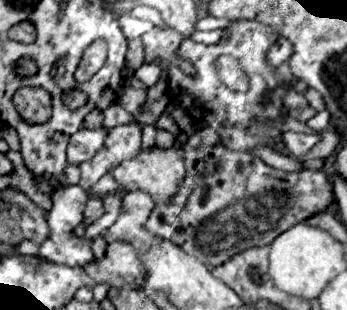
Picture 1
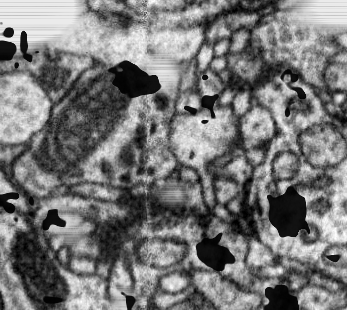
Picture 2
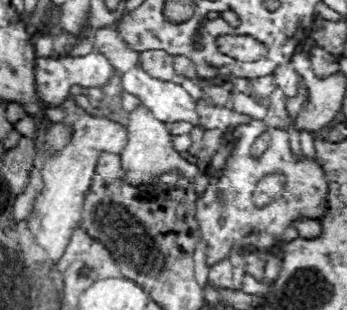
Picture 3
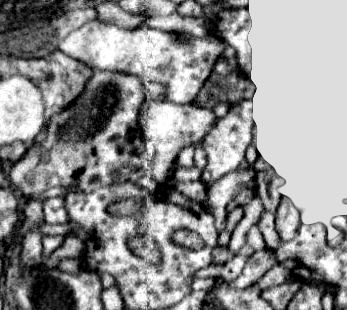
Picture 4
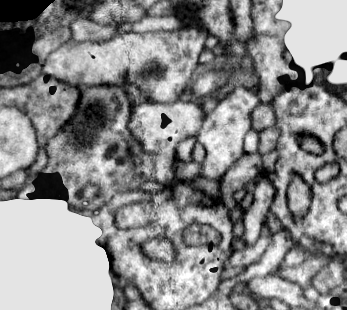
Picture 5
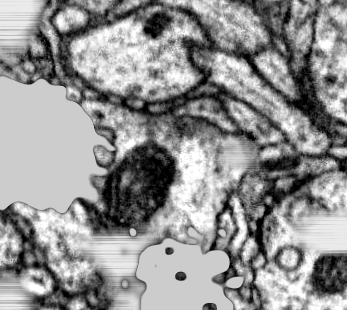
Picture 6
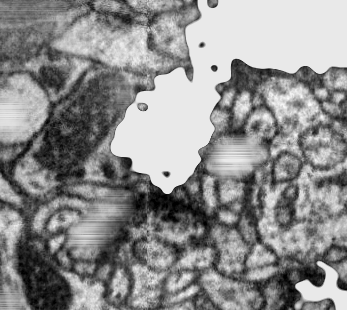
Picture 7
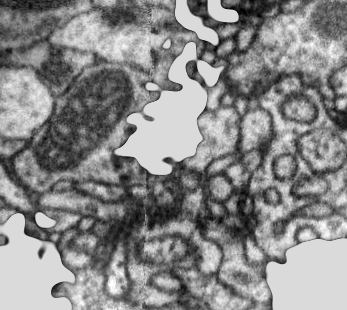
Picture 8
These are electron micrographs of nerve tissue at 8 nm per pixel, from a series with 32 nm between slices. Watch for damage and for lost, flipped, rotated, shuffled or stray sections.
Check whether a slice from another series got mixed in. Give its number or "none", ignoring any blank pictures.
6

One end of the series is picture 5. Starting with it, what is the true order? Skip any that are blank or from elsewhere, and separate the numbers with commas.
5, 4, 3, 1, 7, 2, 8

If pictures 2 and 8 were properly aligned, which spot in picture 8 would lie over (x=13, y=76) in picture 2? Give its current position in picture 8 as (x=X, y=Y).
(x=16, y=71)

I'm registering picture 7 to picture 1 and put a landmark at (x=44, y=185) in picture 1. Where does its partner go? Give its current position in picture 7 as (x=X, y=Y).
(x=281, y=77)

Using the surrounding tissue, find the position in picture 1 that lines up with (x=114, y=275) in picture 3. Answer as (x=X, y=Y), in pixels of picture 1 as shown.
(x=269, y=248)

